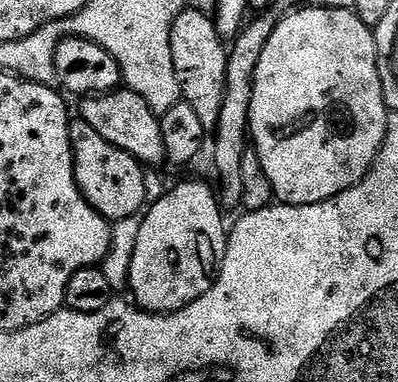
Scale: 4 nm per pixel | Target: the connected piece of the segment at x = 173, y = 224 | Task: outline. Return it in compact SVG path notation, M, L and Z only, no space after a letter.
M181 183L151 207L152 203L144 212L135 257L131 257L128 290L141 310L167 315L199 301L211 289L225 256L227 223L225 227L221 220L223 207L214 188L205 183Z

